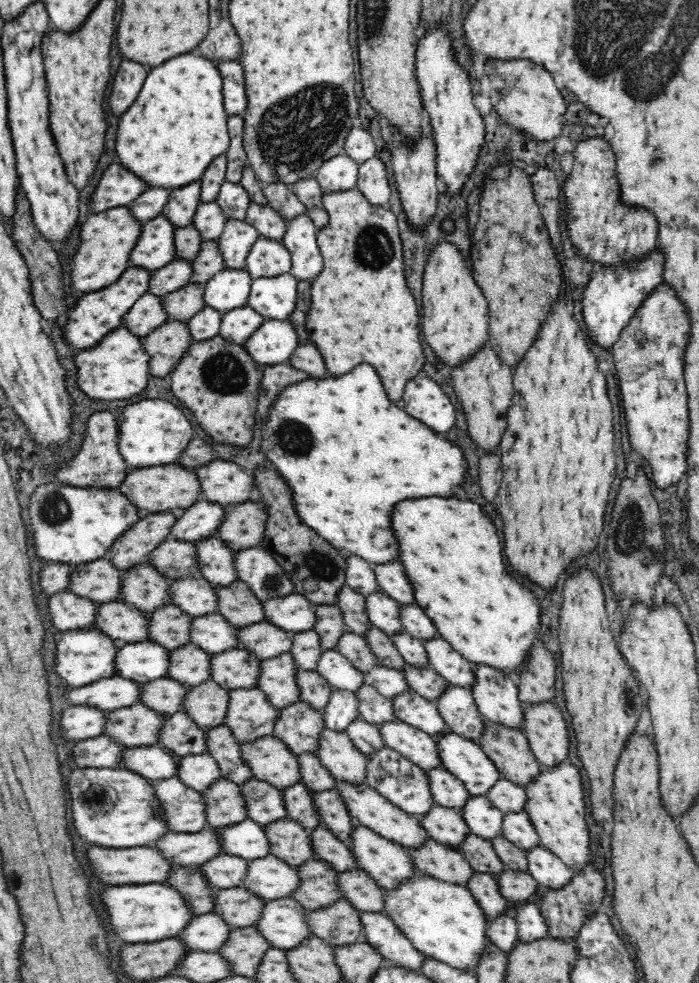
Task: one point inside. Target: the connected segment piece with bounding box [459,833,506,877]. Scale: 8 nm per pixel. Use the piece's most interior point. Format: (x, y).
(479, 853)

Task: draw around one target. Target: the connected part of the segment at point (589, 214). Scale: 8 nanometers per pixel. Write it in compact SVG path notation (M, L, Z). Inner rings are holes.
M592 137L582 142L578 143L578 146L574 149L574 167L570 174L567 174L565 177L564 184L564 199L566 199L568 212L566 214L566 230L567 236L570 239L572 246L575 246L577 249L577 253L580 253L586 256L586 260L593 260L593 262L600 262L600 266L602 265L611 265L611 264L620 264L620 263L629 263L629 262L638 262L642 257L645 257L650 250L654 250L656 246L654 244L658 244L658 222L656 222L656 218L648 212L648 210L642 210L642 208L636 208L636 206L628 207L628 205L624 205L624 201L620 199L620 183L616 174L616 161L615 154L612 150L611 143L609 139L602 137Z

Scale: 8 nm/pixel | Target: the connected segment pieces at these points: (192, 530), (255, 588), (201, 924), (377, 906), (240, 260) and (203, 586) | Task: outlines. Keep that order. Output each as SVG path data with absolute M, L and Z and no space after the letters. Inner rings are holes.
M202 499L186 508L180 518L176 518L170 537L193 543L202 538L216 537L225 510L225 506Z
M262 547L242 548L234 554L238 580L244 581L261 601L295 592L291 575Z
M216 913L195 915L190 924L178 934L189 950L218 953L228 940L232 928Z
M361 869L342 872L336 878L336 883L338 883L338 889L340 889L342 897L347 899L356 910L361 912L380 912L387 915L385 909L385 889L380 887L366 872Z
M227 219L224 222L222 236L217 241L227 268L244 269L246 256L252 250L252 244L258 240L259 236L258 229L245 220Z
M202 576L172 579L170 591L172 591L172 604L191 617L218 613L216 587Z

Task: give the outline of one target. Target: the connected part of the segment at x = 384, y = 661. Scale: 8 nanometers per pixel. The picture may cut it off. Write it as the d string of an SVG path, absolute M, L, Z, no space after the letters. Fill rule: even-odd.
M371 625L368 626L368 632L364 635L368 647L376 655L378 664L391 669L402 670L405 662L404 657L383 630Z

